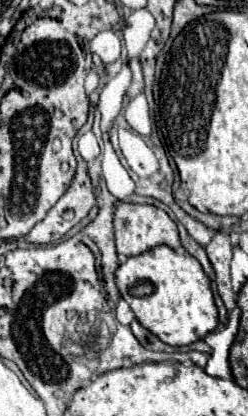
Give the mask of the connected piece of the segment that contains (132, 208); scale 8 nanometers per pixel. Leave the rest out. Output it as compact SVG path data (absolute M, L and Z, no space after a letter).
M117 203L115 209L115 245L117 253L131 257L141 255L157 245L167 245L171 249L179 249L179 233L173 219L155 205L137 205L137 203Z

